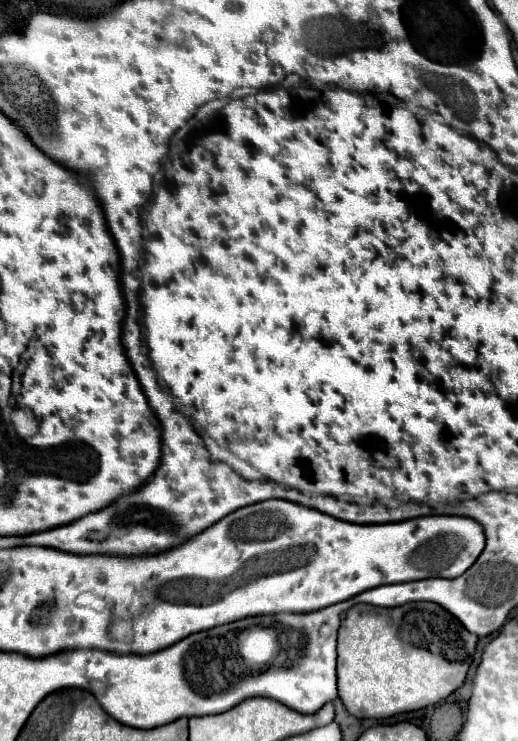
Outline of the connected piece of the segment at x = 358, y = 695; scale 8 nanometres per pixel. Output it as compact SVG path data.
M358 604L346 612L338 632L338 684L340 698L346 710L356 718L390 718L394 714L422 710L448 698L464 684L470 662L448 662L444 656L432 654L424 648L416 648L400 640L396 626L392 624L394 610Z

